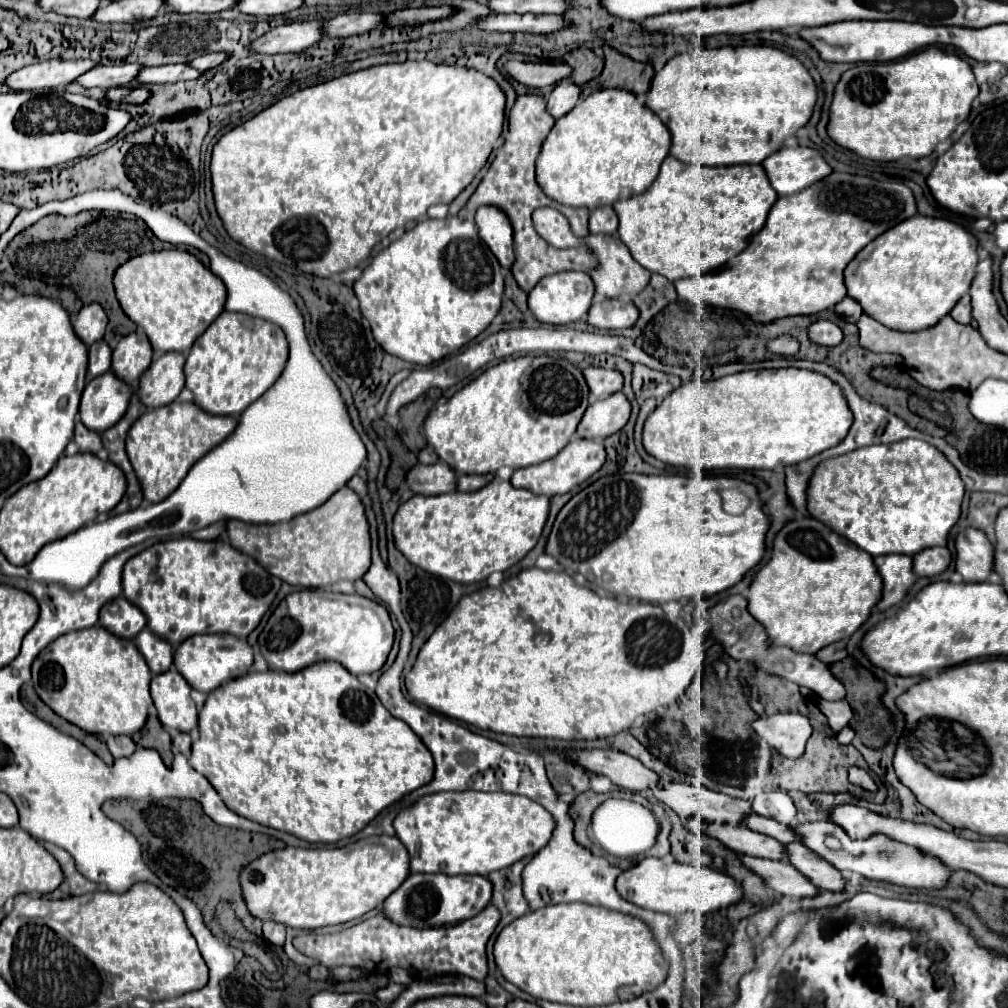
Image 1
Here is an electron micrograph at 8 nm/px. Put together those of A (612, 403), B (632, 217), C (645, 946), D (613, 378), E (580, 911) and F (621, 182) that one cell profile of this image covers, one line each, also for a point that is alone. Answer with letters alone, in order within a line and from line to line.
A
B
C E
D
F

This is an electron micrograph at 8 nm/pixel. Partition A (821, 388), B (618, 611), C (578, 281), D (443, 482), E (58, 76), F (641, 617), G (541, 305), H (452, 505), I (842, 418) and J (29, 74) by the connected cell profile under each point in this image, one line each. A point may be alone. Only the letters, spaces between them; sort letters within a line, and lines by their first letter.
A I
B F
C G
D
E J
H

